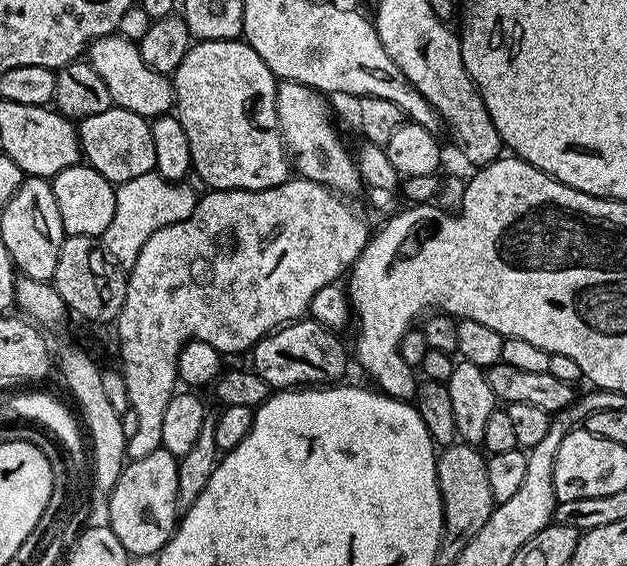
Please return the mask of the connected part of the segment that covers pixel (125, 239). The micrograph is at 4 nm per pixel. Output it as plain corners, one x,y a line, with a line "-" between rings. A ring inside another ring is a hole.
157,170
117,185
116,214
112,214
112,222
108,222
108,230
104,230
100,239
103,248
122,269
129,270
134,265
140,250
144,250
144,242
148,242
156,230
172,226
196,210
199,193
193,192
188,185
186,182
166,180

